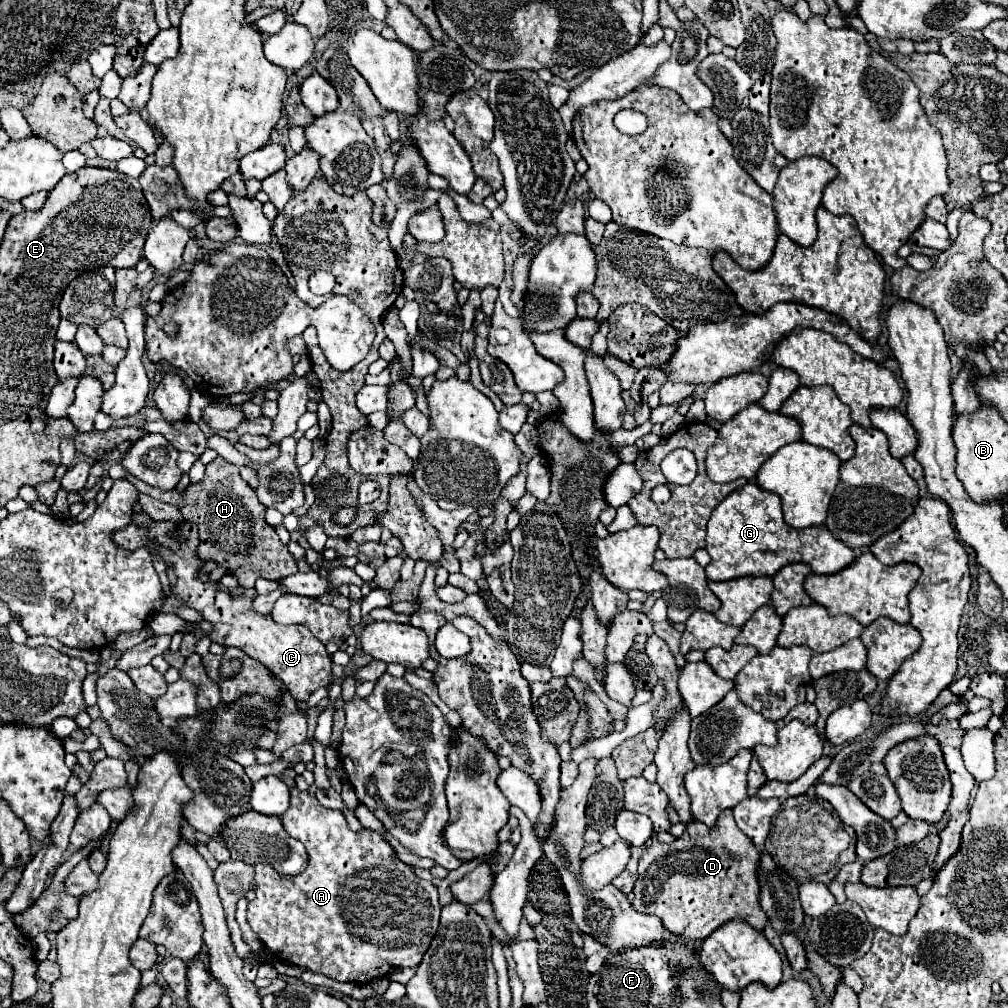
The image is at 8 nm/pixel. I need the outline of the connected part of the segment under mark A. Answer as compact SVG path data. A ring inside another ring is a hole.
M291 788L291 806L289 810L281 816L281 822L287 830L287 834L291 834L293 838L301 840L303 846L307 848L307 856L309 856L309 866L297 874L297 876L283 876L279 874L271 864L257 864L255 866L255 890L257 890L257 896L255 900L249 902L249 908L247 908L247 920L249 920L249 926L251 930L263 940L263 944L279 954L285 962L291 962L295 966L301 966L301 968L307 968L311 972L319 972L319 974L325 974L329 978L335 978L339 982L353 982L353 984L367 984L375 978L383 978L387 976L389 970L393 968L417 968L423 954L427 952L427 946L431 944L431 938L435 936L437 928L439 928L439 914L441 914L441 904L439 904L439 894L437 894L437 888L427 882L427 880L421 880L419 876L415 876L415 872L411 870L411 866L403 864L395 850L373 830L367 830L363 828L361 832L351 832L349 826L347 826L347 820L345 816L339 812L339 810L331 810L331 808L325 808L319 804L319 800L315 796L309 796L307 792L301 792L297 788Z

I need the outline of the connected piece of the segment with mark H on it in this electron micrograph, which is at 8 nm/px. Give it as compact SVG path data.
M215 458L211 464L207 464L205 478L197 484L189 484L185 494L179 494L177 490L159 490L147 486L133 476L131 482L139 486L139 492L179 506L185 520L191 520L199 526L199 560L215 562L219 568L227 568L229 574L235 574L239 590L251 590L257 578L279 582L289 574L297 574L297 562L281 544L275 528L265 522L267 508L259 502L255 490L241 478L239 468L229 464L225 458Z

